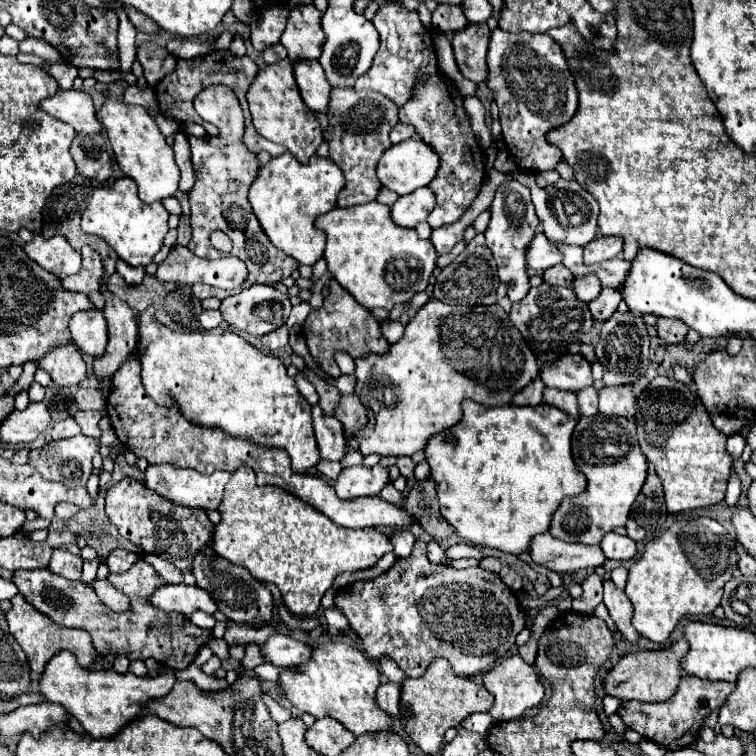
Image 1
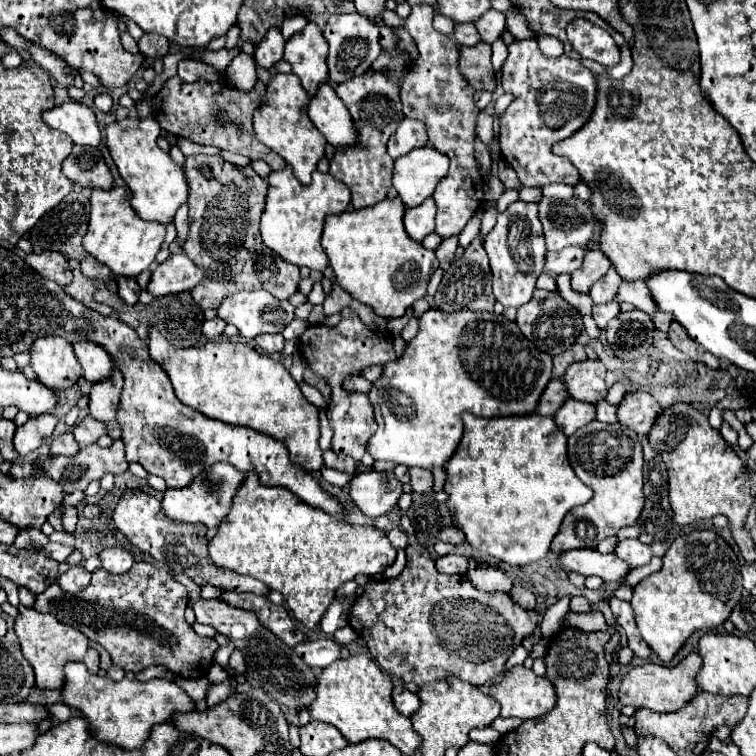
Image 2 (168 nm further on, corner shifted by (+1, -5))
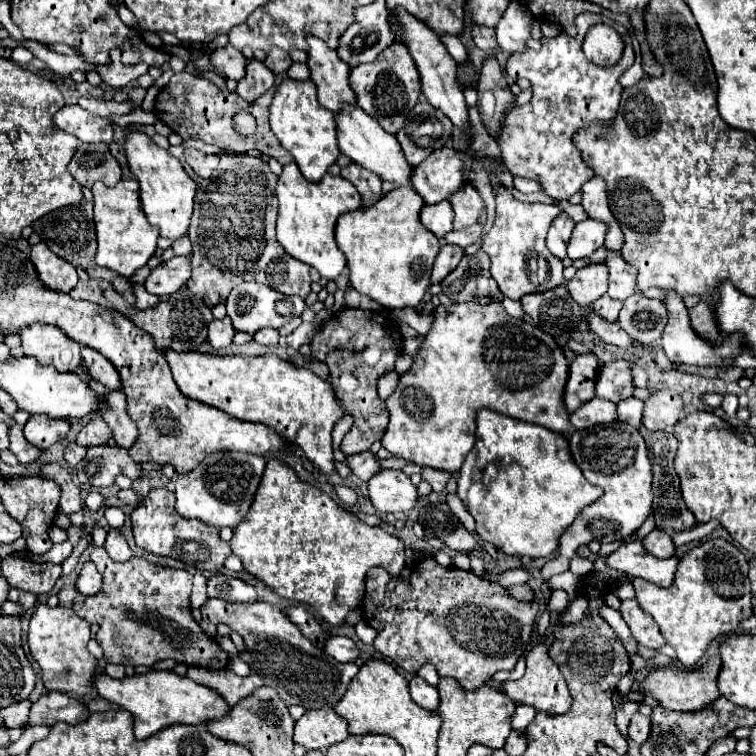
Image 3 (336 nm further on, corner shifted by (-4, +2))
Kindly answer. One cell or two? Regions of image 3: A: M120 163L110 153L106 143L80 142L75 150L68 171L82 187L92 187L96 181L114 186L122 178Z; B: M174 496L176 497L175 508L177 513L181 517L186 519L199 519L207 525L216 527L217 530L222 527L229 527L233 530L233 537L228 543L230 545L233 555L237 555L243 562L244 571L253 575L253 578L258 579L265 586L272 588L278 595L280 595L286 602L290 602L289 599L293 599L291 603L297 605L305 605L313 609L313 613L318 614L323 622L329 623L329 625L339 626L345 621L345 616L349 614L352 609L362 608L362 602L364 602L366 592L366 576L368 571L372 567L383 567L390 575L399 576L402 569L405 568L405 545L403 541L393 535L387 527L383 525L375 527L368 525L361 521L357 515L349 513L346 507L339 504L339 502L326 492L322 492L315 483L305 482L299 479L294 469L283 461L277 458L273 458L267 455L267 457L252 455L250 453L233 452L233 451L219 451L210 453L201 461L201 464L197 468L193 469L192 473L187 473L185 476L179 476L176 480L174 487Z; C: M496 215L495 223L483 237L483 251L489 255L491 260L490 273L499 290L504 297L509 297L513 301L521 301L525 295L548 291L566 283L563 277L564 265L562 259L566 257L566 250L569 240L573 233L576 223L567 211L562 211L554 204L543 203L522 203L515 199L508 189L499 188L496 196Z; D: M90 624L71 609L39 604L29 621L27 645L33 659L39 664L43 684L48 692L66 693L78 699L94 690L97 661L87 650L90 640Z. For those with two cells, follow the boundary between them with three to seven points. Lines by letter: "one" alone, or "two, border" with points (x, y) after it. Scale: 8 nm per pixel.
A: one
B: two, border (265, 457), (260, 481), (250, 505), (244, 516), (232, 529)
C: two, border (561, 210), (550, 222), (545, 235), (546, 247), (561, 260)
D: one

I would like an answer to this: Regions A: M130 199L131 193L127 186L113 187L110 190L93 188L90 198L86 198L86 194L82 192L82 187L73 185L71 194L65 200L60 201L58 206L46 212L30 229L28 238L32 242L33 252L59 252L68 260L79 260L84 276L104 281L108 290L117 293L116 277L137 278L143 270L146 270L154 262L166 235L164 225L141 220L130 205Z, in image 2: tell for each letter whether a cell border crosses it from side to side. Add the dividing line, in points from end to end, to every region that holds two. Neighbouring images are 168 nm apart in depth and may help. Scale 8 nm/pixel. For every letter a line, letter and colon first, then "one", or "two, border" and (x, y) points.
A: two, border (89, 198), (88, 223), (81, 239), (81, 246), (102, 263), (115, 277)

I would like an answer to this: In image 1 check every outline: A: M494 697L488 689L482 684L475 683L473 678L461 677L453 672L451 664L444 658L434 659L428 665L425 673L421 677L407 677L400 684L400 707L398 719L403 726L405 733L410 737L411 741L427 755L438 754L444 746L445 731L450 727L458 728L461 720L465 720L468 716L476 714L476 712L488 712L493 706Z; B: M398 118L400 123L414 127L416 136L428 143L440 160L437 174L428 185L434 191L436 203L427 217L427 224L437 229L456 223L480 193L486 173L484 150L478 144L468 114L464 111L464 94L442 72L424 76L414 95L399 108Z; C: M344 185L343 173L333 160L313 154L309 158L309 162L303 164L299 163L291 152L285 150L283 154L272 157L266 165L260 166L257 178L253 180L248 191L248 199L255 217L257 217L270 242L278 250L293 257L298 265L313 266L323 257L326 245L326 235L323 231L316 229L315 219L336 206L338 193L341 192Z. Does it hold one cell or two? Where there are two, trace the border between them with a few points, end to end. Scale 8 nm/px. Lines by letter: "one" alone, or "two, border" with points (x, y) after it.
A: one
B: one
C: one

